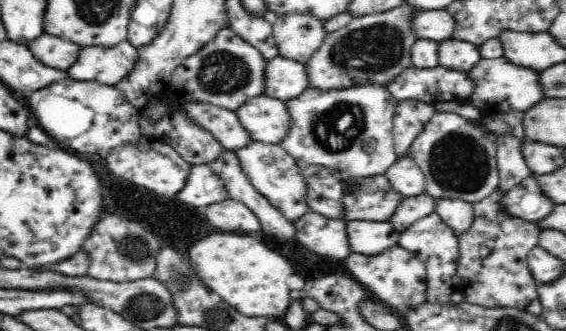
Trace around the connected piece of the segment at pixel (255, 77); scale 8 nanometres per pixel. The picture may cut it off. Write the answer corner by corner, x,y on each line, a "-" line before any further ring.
222,28
210,43
174,69
170,85
174,91
182,93
187,102
210,103
236,111
248,99
266,93
266,63
267,59
257,47
238,36
232,28

